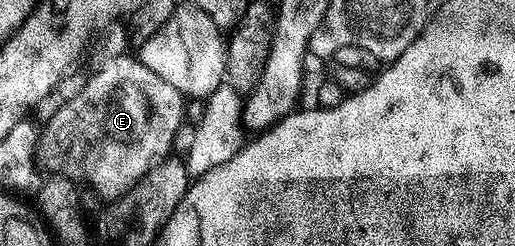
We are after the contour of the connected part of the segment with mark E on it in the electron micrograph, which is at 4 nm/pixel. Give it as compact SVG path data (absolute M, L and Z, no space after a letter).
M126 53L114 59L104 60L98 66L101 68L89 75L87 85L83 85L83 89L79 89L79 93L75 93L75 97L71 97L71 101L67 101L67 105L63 105L63 109L59 109L59 113L55 113L55 117L51 117L51 121L44 124L37 140L35 159L46 172L48 172L47 170L53 171L49 173L57 177L64 177L70 181L76 181L78 184L94 190L105 201L112 201L121 195L126 195L152 167L159 165L159 161L170 158L173 150L172 138L175 137L176 131L185 119L185 99L178 95L175 85L167 85L167 81L163 81L163 77L155 77L155 73L151 73L151 69L147 69L147 65L143 65L140 58L133 56L132 59L131 55Z

